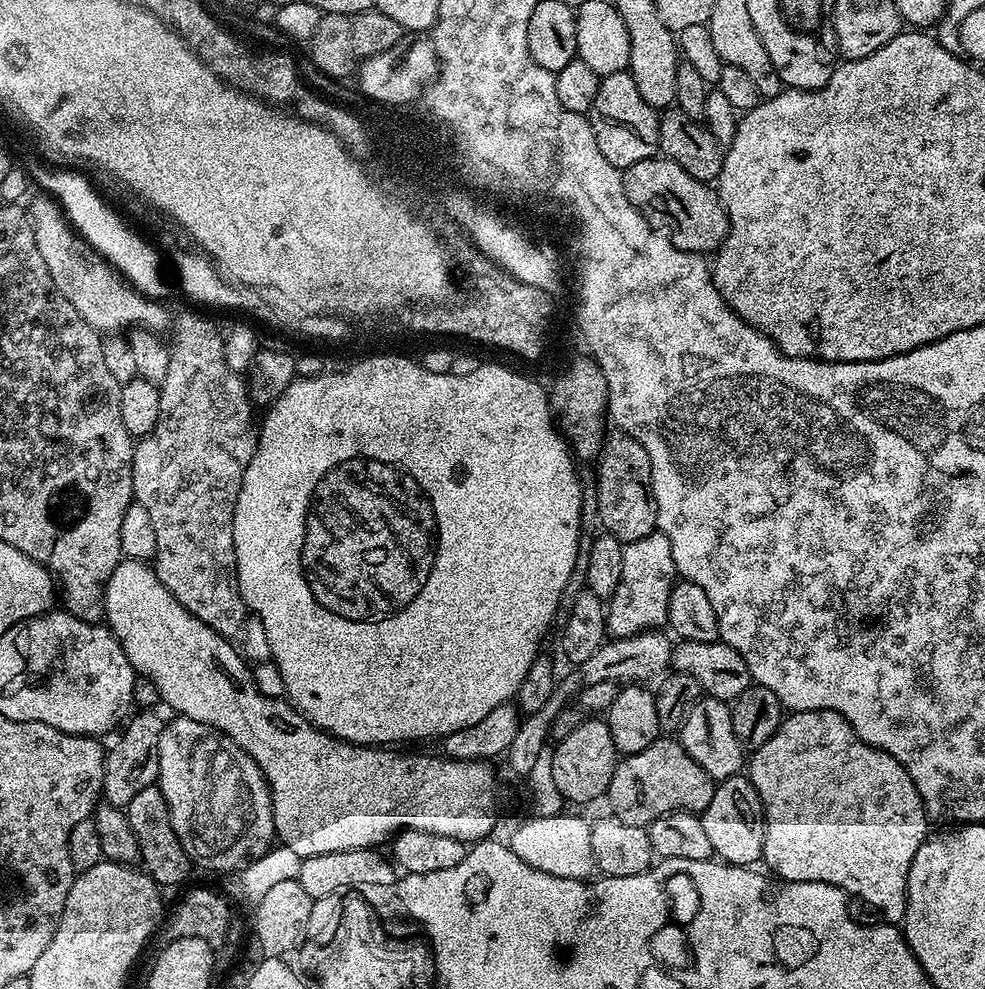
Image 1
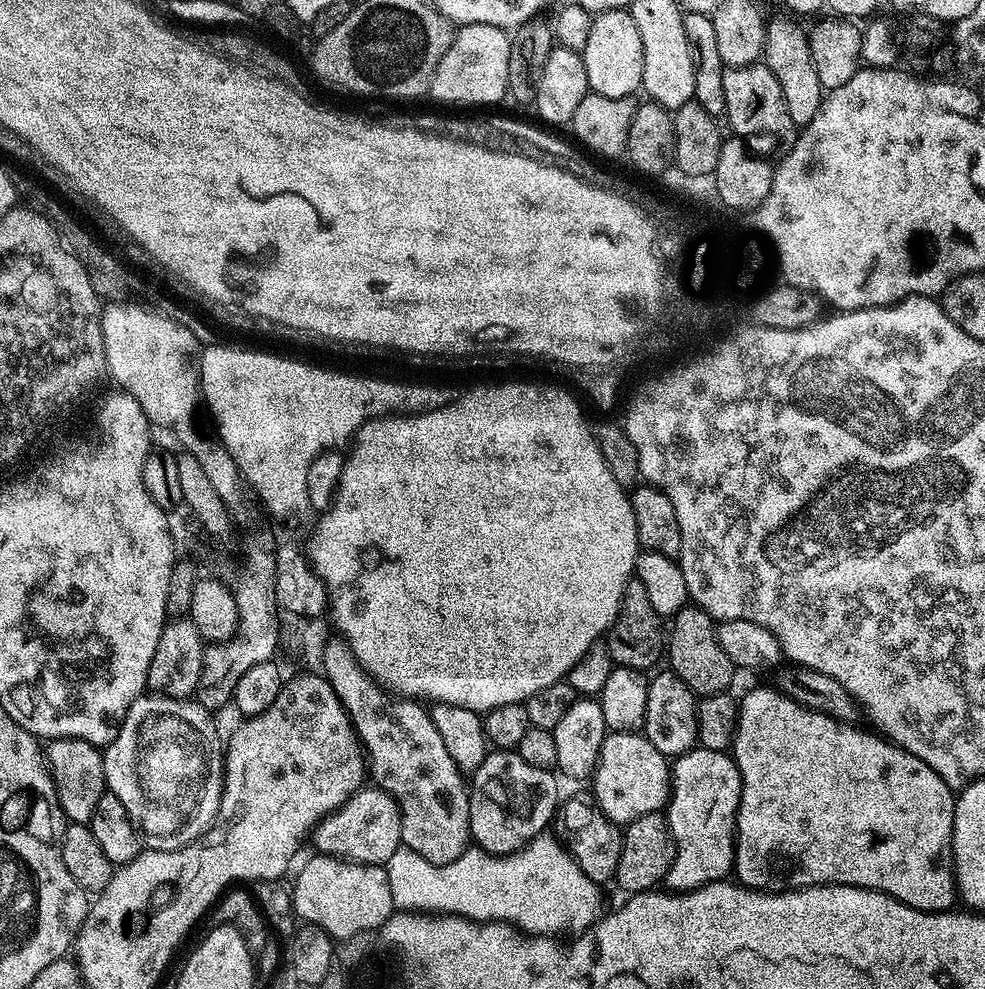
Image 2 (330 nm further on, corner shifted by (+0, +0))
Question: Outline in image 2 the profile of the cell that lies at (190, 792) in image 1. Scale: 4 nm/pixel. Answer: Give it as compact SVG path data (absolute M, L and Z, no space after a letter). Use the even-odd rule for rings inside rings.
M145 694L133 702L118 734L103 749L107 791L114 793L118 802L126 806L126 814L130 814L130 822L140 833L145 849L176 852L200 839L215 821L224 789L225 749L212 716L209 709L192 698L174 700L159 694Z

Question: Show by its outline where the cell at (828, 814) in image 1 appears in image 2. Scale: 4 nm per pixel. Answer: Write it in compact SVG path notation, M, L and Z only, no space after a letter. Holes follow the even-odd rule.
M769 686L769 688L752 688L744 697L739 697L738 715L736 718L736 738L732 741L730 749L731 755L734 757L738 770L740 771L740 808L736 812L736 855L734 857L734 876L739 883L743 884L746 888L754 888L758 892L787 892L797 888L813 888L816 884L858 886L859 888L869 888L875 892L884 892L887 896L892 896L898 902L902 902L914 910L922 910L923 912L946 912L957 903L958 893L952 871L952 831L954 830L954 806L956 805L954 789L946 786L946 782L942 782L942 778L938 778L938 774L934 774L934 770L930 770L930 766L926 766L926 762L922 762L922 758L914 758L914 754L902 750L898 745L893 744L891 740L885 738L883 735L877 734L872 730L867 731L863 732L860 726L856 724L843 724L840 720L830 718L826 714L818 714L814 710L810 710L806 706L794 702L791 698L784 695L783 692L772 686Z

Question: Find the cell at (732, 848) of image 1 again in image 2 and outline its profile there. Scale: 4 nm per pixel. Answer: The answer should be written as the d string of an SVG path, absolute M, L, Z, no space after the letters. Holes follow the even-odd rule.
M699 746L683 752L670 764L670 795L666 805L668 825L676 843L676 857L666 877L669 889L688 892L725 879L733 871L736 855L736 812L740 808L740 771L728 752L706 750Z

